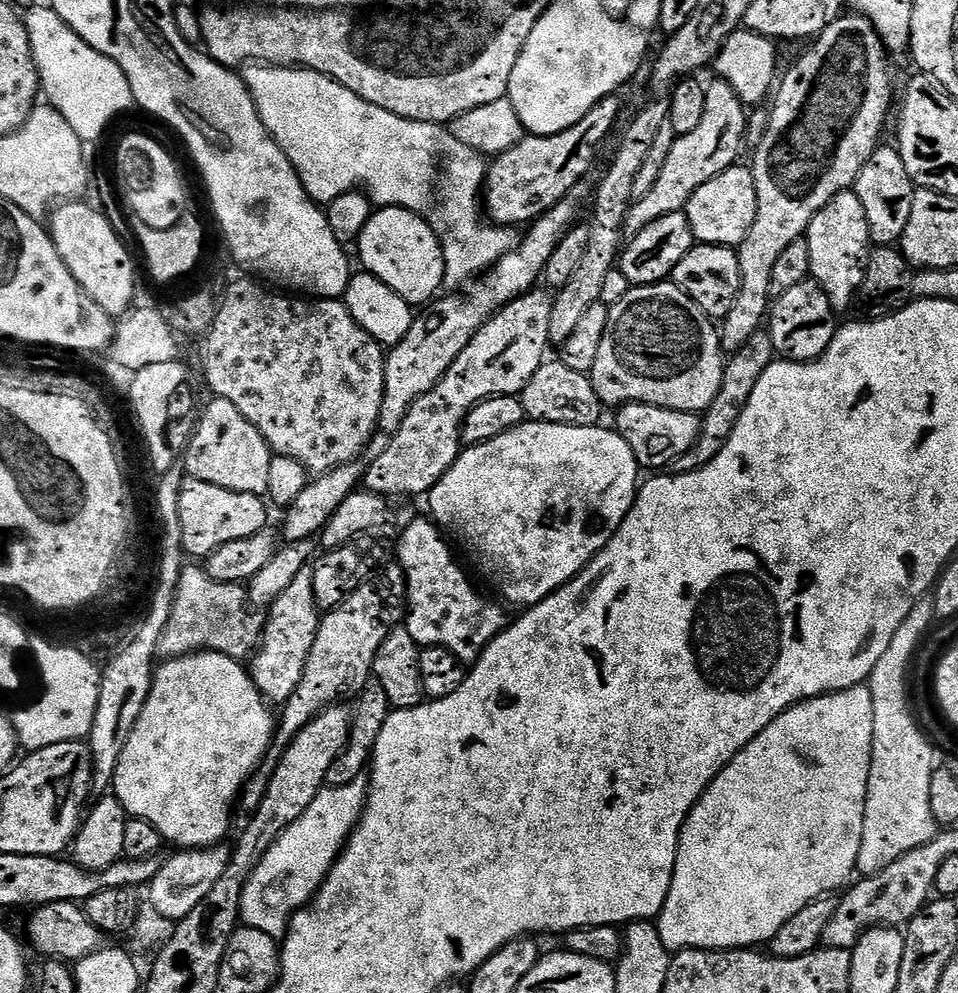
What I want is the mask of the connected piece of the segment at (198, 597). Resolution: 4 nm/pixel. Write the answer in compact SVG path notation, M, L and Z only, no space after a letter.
M202 566L181 567L174 606L166 630L158 642L158 653L164 660L188 656L191 652L217 652L241 662L247 661L264 637L263 611L249 603L248 590L243 584L214 582Z

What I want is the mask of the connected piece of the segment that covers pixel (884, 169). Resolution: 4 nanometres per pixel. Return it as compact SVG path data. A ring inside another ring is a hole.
M877 147L876 153L862 166L854 185L858 194L858 202L866 209L866 222L870 230L872 244L876 246L892 246L899 241L906 230L906 222L910 222L910 210L914 206L914 198L918 191L912 183L910 174L906 174L906 166L902 166L902 158L895 147Z

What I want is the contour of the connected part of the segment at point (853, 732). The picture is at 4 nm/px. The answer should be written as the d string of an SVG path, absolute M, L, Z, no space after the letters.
M863 683L846 692L827 692L824 696L815 696L812 700L793 704L782 714L778 714L778 718L774 718L774 722L770 722L770 726L766 726L766 730L762 730L758 738L754 738L741 752L734 754L731 762L724 765L712 785L702 794L694 810L690 810L680 831L680 845L676 851L670 894L655 921L658 934L669 953L685 952L687 948L755 949L757 946L767 945L774 934L778 934L778 930L782 930L782 926L786 926L786 922L790 922L790 918L794 918L794 914L802 910L802 906L821 900L823 896L839 893L853 879L858 850L862 850L862 818L866 818L866 786L870 786L873 746L874 698L867 683Z

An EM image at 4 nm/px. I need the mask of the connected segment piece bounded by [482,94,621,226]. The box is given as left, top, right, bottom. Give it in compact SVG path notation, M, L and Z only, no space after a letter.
M616 94L602 98L602 102L593 106L574 127L553 136L525 135L518 146L495 157L488 164L488 178L482 193L487 219L497 226L527 225L558 202L569 199L572 189L591 170L596 147L611 134L620 116L620 98Z

